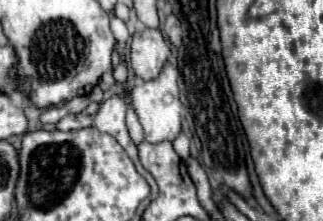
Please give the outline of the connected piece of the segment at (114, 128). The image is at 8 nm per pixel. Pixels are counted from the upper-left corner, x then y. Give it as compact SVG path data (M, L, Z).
M111 97L111 99L103 101L99 111L95 113L93 125L101 133L107 133L107 135L111 135L111 137L115 137L119 141L119 145L125 149L125 153L135 163L137 171L149 181L153 193L151 193L151 197L147 201L151 201L157 195L157 185L155 185L155 179L151 177L151 173L141 165L141 161L137 157L137 145L129 137L129 131L127 131L127 125L125 125L125 101L123 101L123 97Z

